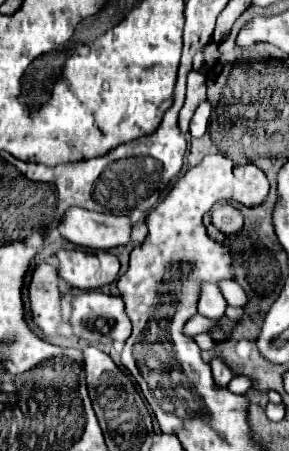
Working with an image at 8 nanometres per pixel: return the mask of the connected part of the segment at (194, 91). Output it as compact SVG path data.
M192 70L187 76L186 96L182 111L180 111L180 131L186 137L189 137L190 119L194 115L196 107L200 105L200 101L206 99L206 79L206 76L196 70Z

